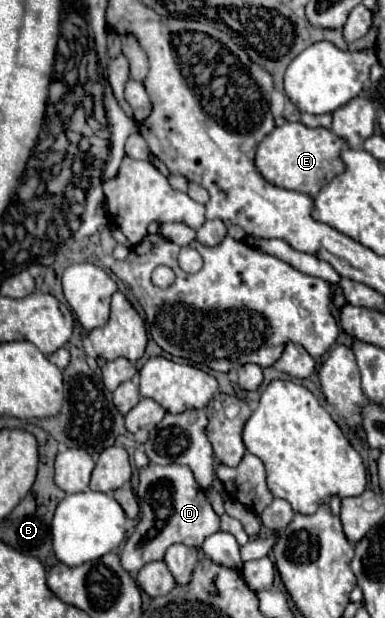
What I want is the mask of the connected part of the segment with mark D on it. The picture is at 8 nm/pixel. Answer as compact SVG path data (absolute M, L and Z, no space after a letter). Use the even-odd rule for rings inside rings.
M148 463L138 473L140 485L136 495L140 501L140 521L120 555L120 563L126 571L140 571L146 563L160 561L172 543L200 547L208 535L220 529L220 517L214 513L204 489L194 481L194 475L186 465Z

